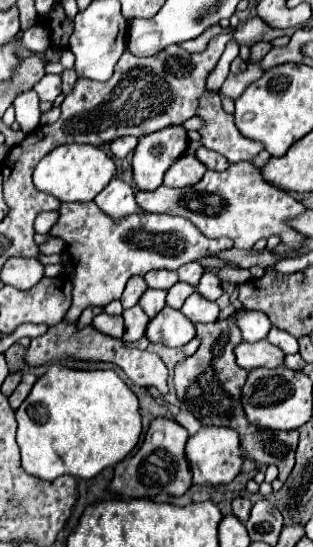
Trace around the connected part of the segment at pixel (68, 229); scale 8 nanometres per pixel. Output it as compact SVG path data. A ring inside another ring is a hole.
M64 202L60 218L50 230L66 242L76 268L74 300L66 312L66 322L76 322L86 306L106 306L122 296L130 276L144 276L150 270L178 270L182 264L232 248L230 238L210 240L190 220L170 214L132 214L120 222L112 222L94 202Z

